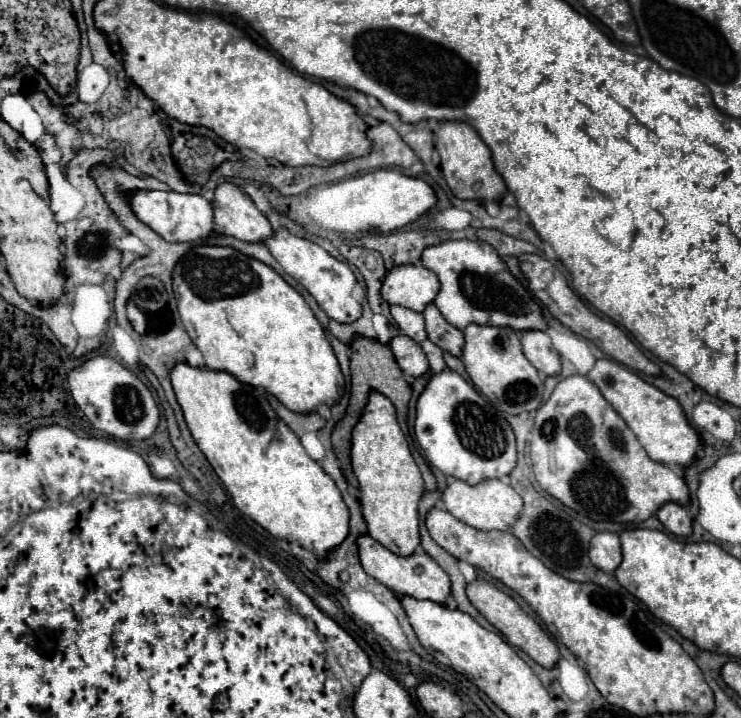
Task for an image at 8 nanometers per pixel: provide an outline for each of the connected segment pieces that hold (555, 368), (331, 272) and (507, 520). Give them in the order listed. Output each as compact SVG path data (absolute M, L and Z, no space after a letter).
M519 331L525 357L543 375L557 375L561 371L561 359L553 349L551 337L545 331Z
M285 227L277 229L271 237L267 237L265 245L271 251L271 255L279 261L279 265L285 269L285 273L291 275L297 283L301 283L315 297L319 307L331 319L335 319L339 323L351 323L361 315L361 305L355 299L351 303L351 297L353 297L351 291L355 287L355 275L353 275L353 271L349 269L347 263L337 261L317 243L303 239L303 237L297 237Z
M453 479L447 483L445 491L441 493L441 501L445 503L447 511L457 517L459 521L481 529L481 531L493 531L493 529L507 529L515 523L521 507L523 507L523 499L519 497L519 493L505 481L505 479L485 479L477 485L467 485L465 481Z

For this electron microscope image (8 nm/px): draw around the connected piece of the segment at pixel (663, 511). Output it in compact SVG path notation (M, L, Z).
M665 503L657 509L657 517L659 521L665 525L667 531L677 533L677 535L689 535L691 533L691 517L687 513L687 509L679 503Z

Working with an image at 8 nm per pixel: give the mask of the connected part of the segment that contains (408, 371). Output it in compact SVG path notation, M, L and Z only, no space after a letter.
M397 335L389 343L397 365L407 377L421 377L429 369L429 361L419 343L409 339L407 335Z

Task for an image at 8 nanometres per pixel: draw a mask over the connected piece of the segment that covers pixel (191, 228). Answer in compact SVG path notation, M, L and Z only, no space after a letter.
M133 191L131 209L139 221L157 231L163 239L169 241L195 241L203 239L213 231L213 209L211 203L201 195L177 193L177 191Z

